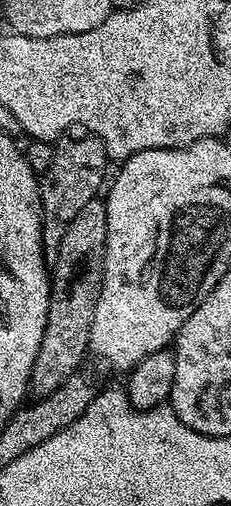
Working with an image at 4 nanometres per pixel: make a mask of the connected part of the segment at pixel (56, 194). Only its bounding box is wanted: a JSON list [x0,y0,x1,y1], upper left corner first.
[40,134,108,254]

